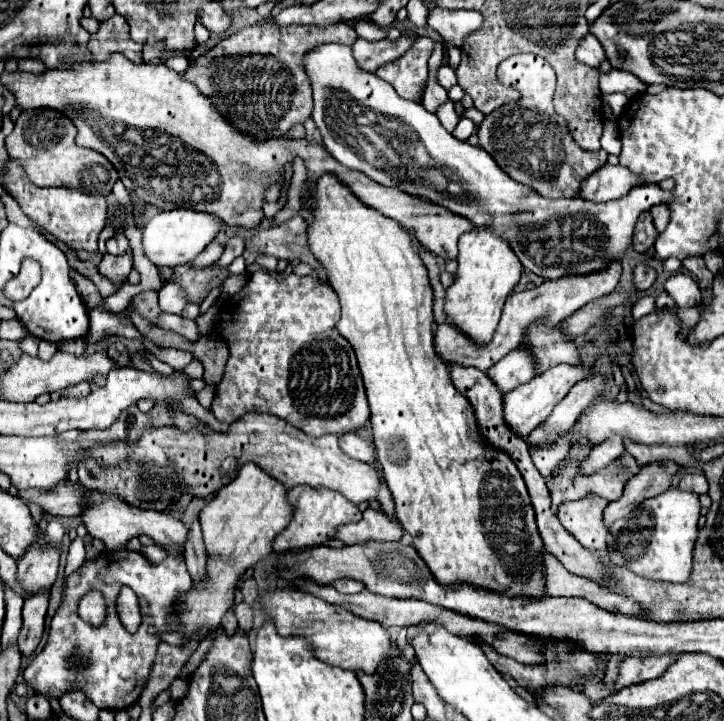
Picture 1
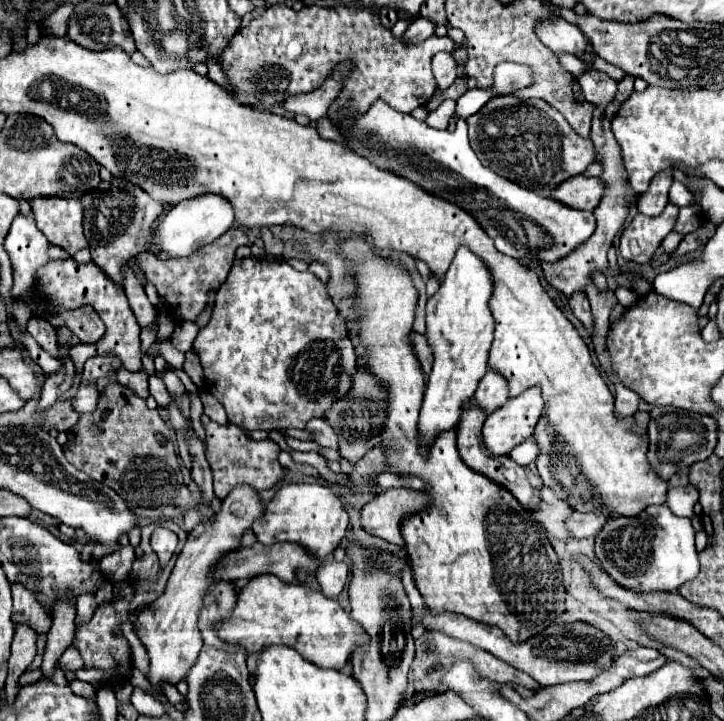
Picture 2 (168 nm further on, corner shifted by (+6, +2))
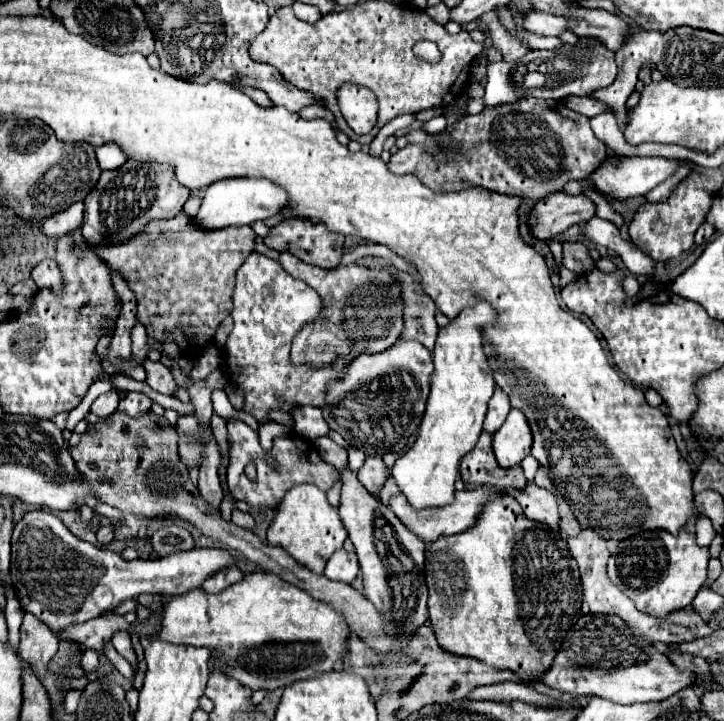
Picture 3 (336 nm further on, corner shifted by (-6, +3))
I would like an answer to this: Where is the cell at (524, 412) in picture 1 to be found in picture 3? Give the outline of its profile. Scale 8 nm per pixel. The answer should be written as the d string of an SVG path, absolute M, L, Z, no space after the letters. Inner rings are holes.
M510 409L504 425L494 433L492 445L500 467L512 467L530 453L532 431L520 409Z

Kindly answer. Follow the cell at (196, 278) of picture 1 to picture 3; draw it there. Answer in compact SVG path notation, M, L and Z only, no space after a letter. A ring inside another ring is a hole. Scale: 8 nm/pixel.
M178 213L172 221L160 221L160 225L148 225L148 233L140 233L140 237L136 237L136 241L128 241L128 245L112 249L96 249L96 253L102 261L106 261L112 269L116 269L126 277L130 289L136 293L138 299L138 321L148 327L146 329L148 335L162 341L164 331L170 331L176 337L182 357L196 359L206 345L212 345L216 327L222 323L226 315L230 315L236 269L254 251L254 245L256 245L256 233L250 227L242 225L208 233L204 229L196 229L190 217ZM160 233L164 233L166 237L162 239ZM156 315L160 315L162 319L156 319Z

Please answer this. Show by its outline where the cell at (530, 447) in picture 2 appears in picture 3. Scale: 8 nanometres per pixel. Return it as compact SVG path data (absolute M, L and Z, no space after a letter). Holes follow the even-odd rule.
M528 455L528 457L524 457L524 459L522 459L522 469L524 469L524 473L526 473L528 481L532 481L532 479L534 479L534 475L536 475L538 467L540 467L540 463L538 463L532 455Z

